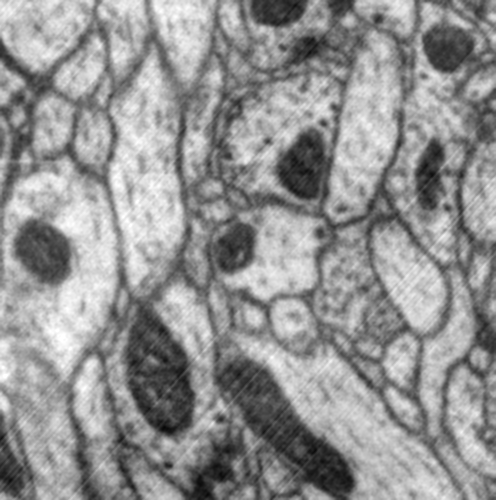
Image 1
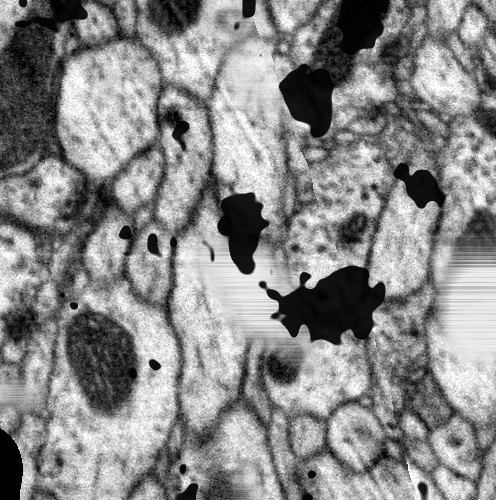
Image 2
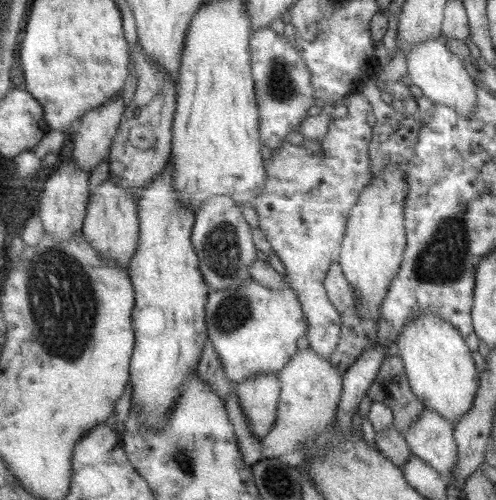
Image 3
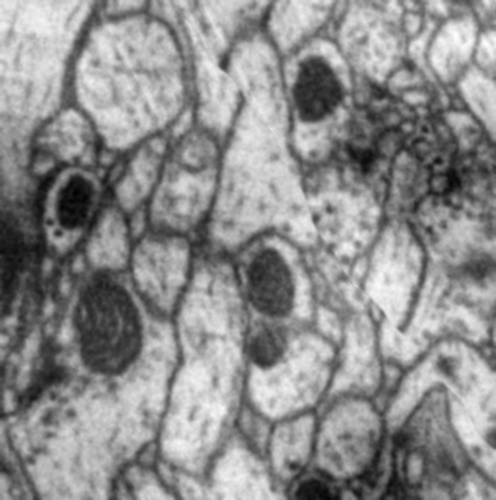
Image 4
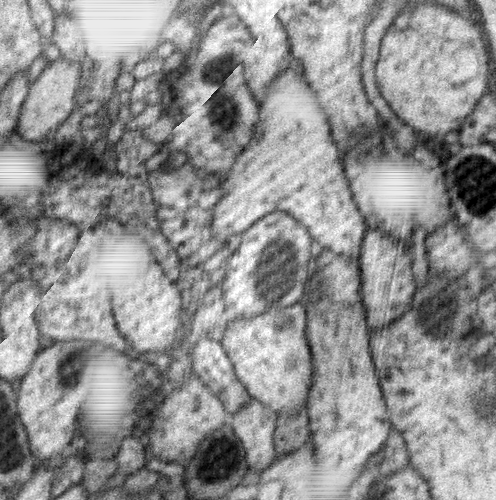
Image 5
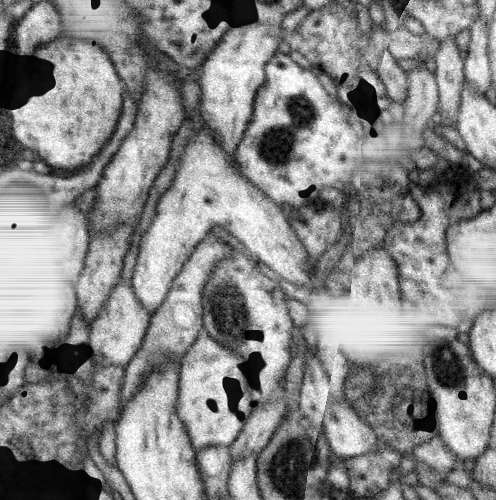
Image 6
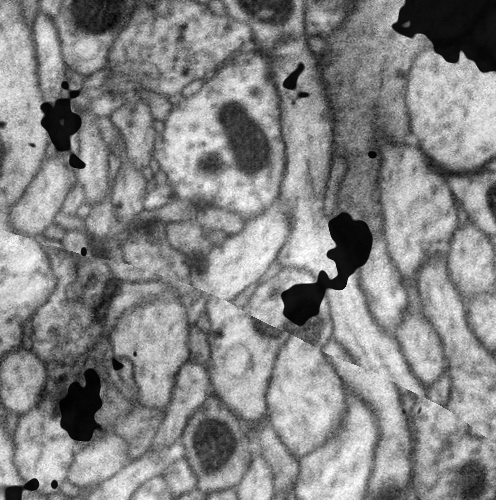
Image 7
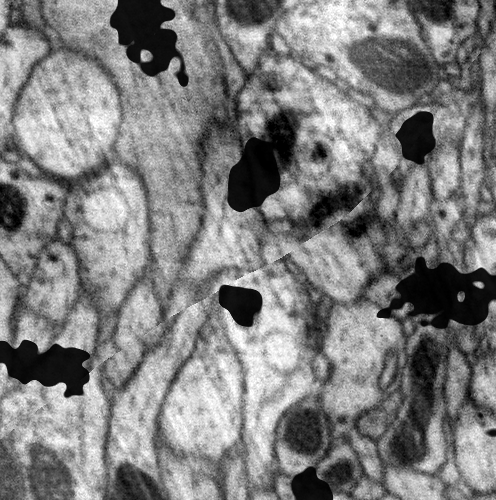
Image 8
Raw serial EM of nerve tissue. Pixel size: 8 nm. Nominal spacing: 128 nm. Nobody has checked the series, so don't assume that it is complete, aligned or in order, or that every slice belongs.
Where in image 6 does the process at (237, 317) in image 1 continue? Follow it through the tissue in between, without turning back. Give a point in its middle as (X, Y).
(243, 481)

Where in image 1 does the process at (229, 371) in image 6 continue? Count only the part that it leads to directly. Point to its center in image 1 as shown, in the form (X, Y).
(267, 252)

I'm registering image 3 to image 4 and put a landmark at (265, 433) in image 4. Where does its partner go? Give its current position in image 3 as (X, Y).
(227, 409)

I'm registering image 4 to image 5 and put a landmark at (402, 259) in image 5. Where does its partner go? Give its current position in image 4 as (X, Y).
(148, 283)

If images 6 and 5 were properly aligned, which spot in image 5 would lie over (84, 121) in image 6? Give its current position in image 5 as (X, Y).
(414, 99)

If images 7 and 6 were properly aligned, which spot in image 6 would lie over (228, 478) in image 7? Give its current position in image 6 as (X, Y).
(279, 493)

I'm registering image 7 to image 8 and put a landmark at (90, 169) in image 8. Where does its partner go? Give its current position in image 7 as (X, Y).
(436, 172)

